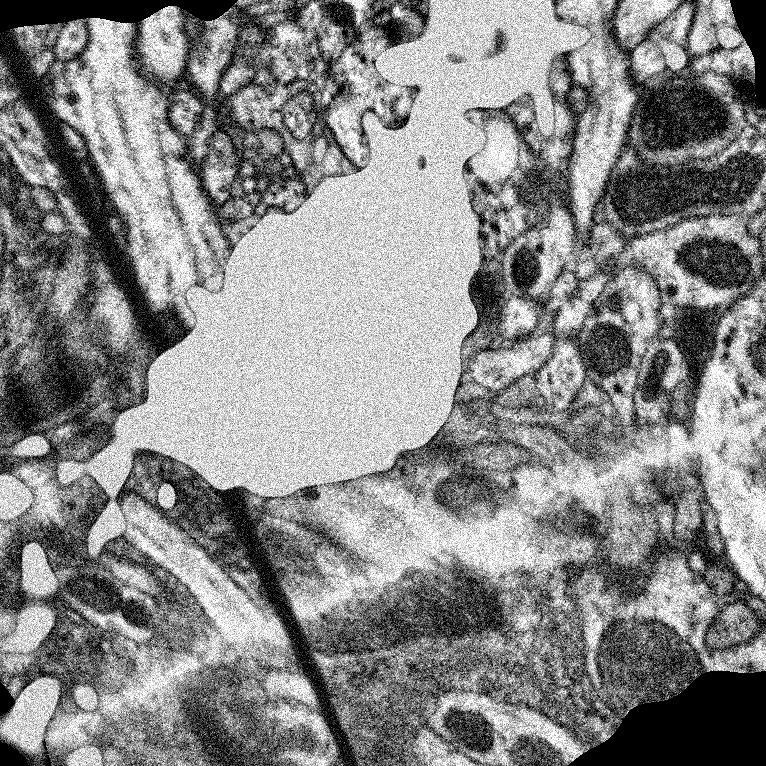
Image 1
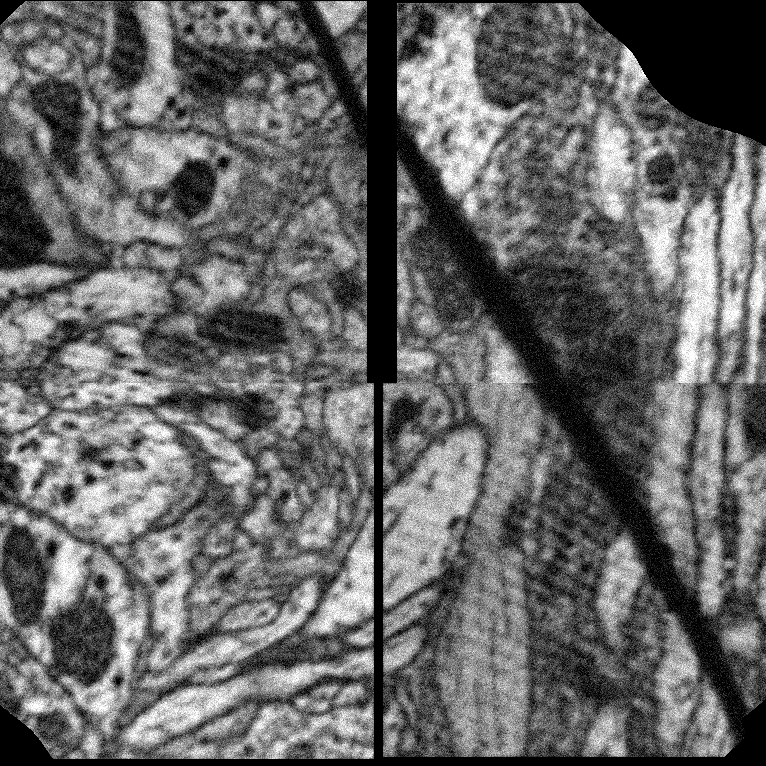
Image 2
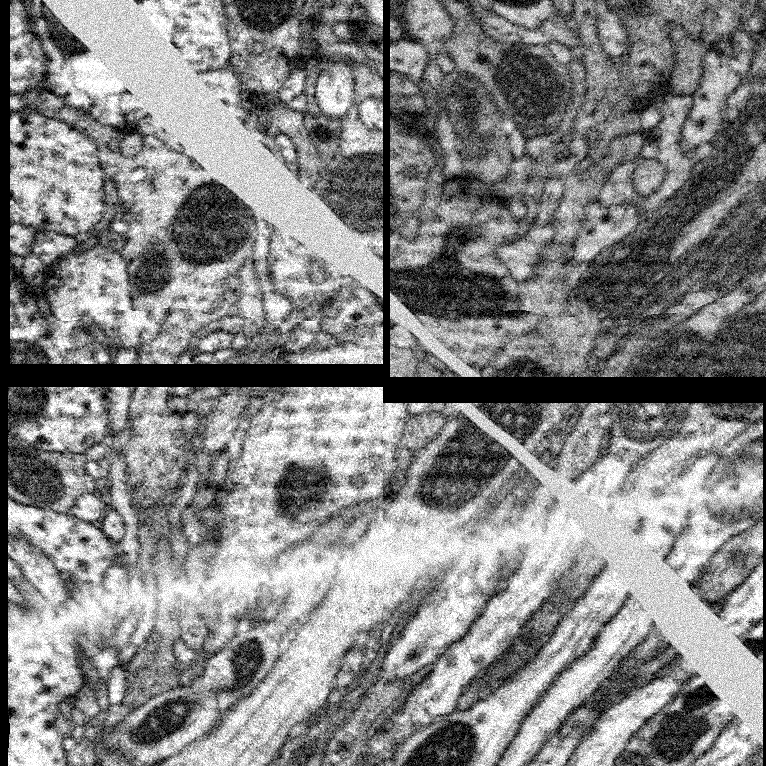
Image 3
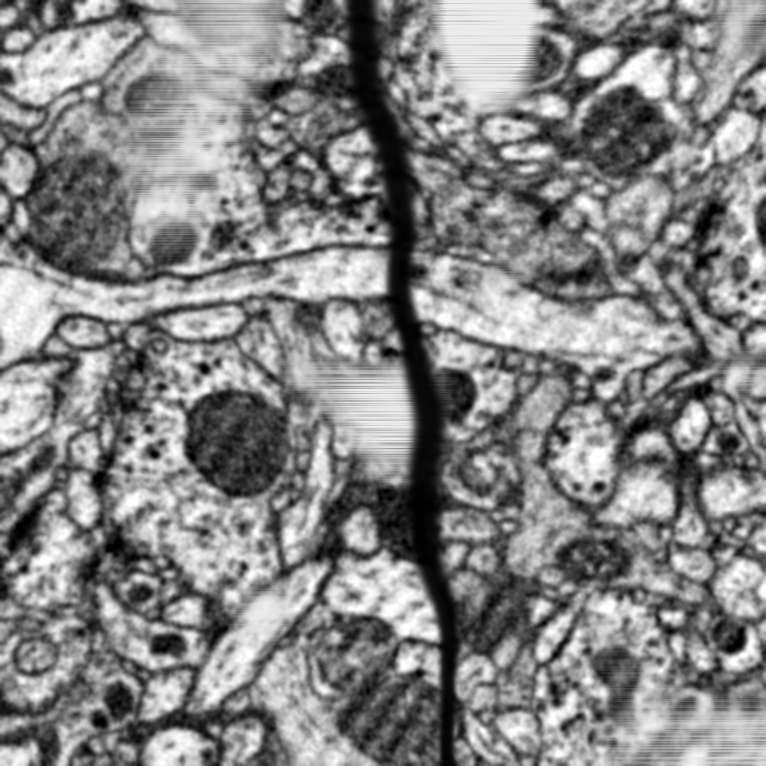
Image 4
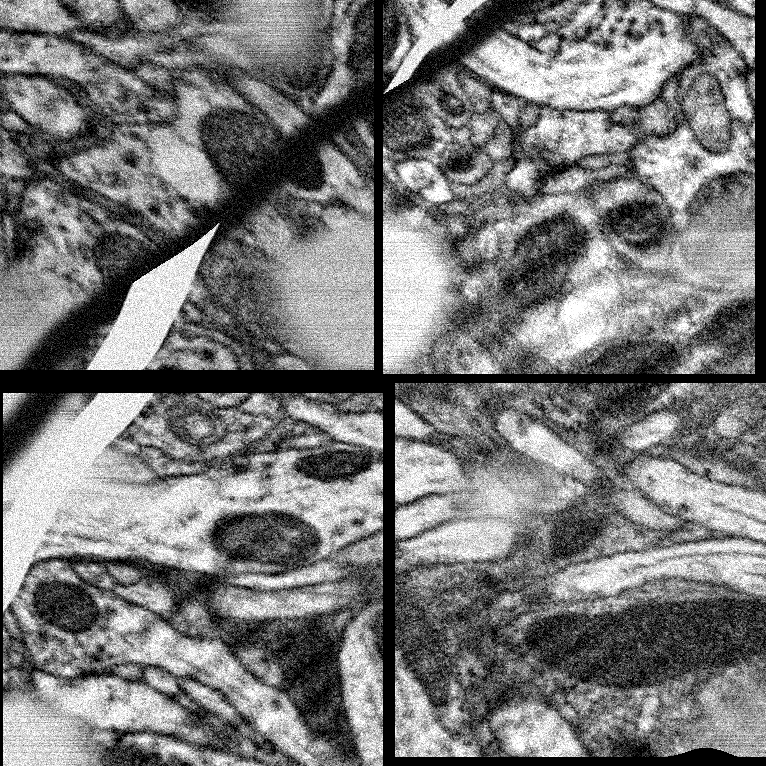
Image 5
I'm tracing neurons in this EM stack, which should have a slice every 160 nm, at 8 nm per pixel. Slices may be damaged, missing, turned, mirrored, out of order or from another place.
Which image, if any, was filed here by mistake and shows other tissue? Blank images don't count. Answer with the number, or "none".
4

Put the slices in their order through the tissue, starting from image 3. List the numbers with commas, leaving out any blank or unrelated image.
3, 2, 1, 5

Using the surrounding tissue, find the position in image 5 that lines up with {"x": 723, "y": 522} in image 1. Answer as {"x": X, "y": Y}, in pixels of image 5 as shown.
{"x": 600, "y": 105}

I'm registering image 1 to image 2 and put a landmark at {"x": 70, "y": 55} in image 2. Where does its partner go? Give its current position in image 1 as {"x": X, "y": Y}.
{"x": 757, "y": 216}

